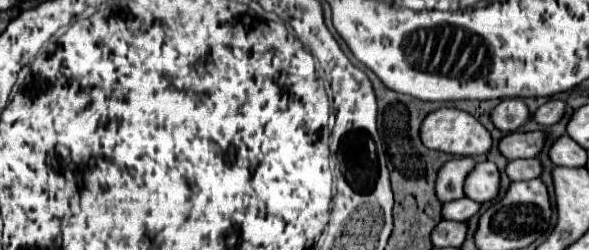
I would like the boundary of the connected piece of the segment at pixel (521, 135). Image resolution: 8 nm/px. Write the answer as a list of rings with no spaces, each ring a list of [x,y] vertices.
[[[513,132],[501,138],[499,142],[499,152],[507,160],[517,160],[517,158],[535,158],[545,142],[543,132]]]

